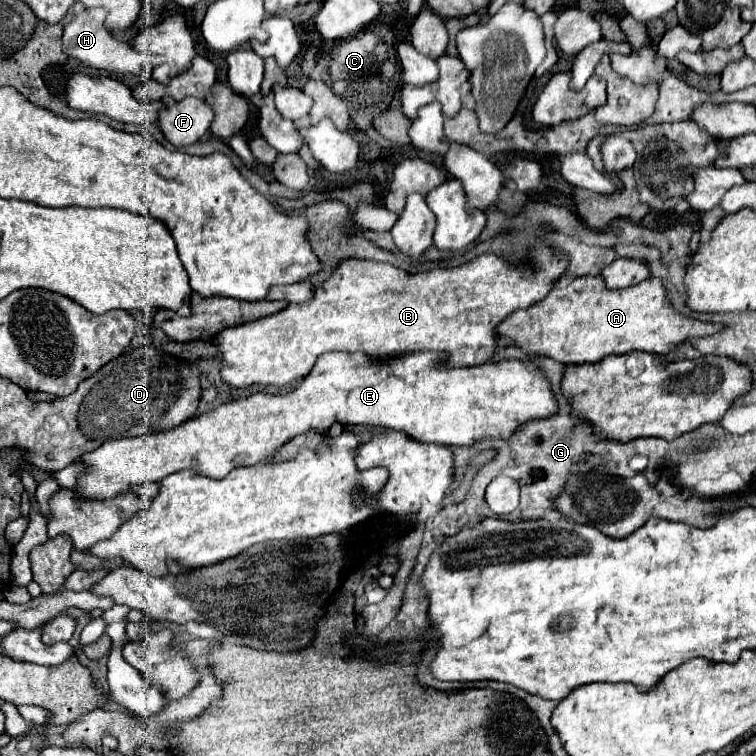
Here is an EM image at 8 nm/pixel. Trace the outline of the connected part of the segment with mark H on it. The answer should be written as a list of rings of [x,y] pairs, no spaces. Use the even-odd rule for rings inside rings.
[[[85,9],[83,13],[75,15],[75,19],[65,27],[63,31],[63,51],[67,53],[67,57],[87,65],[87,67],[95,67],[107,73],[131,73],[131,75],[141,75],[145,69],[149,67],[157,67],[161,63],[165,63],[163,59],[155,59],[149,53],[139,53],[135,51],[131,45],[117,41],[103,25],[105,21],[105,13],[101,9]]]

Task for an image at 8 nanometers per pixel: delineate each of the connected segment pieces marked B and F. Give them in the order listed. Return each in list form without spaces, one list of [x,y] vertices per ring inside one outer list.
[[[537,245],[535,247],[535,253],[533,253],[533,263],[535,263],[535,279],[525,279],[521,269],[493,253],[485,253],[485,255],[479,255],[477,259],[473,259],[471,263],[463,265],[463,267],[455,267],[455,269],[435,269],[435,271],[429,271],[429,273],[419,273],[419,275],[409,275],[407,271],[391,265],[391,263],[381,263],[381,261],[371,261],[371,259],[357,259],[357,257],[351,257],[351,259],[343,259],[337,263],[337,267],[333,269],[331,277],[327,281],[323,281],[321,285],[317,285],[313,289],[313,297],[303,301],[303,303],[297,303],[297,305],[287,305],[285,309],[273,313],[273,315],[267,315],[267,317],[261,317],[257,321],[251,321],[251,323],[245,323],[245,325],[239,325],[239,327],[231,327],[231,329],[225,329],[221,333],[217,333],[211,343],[215,347],[215,357],[225,361],[227,363],[227,369],[221,369],[221,379],[223,383],[227,383],[231,389],[251,389],[255,385],[263,385],[263,387],[277,387],[277,389],[287,389],[287,387],[293,387],[299,379],[307,377],[311,373],[311,369],[315,367],[317,359],[323,355],[323,353],[329,353],[329,351],[343,351],[343,353],[365,353],[367,357],[371,359],[379,359],[379,361],[387,361],[387,359],[393,359],[393,357],[401,357],[403,353],[419,353],[419,351],[441,351],[441,353],[447,353],[449,359],[447,359],[447,365],[451,369],[455,367],[473,367],[473,365],[481,365],[481,363],[487,363],[491,359],[491,355],[495,353],[495,341],[497,341],[497,335],[495,335],[495,329],[497,325],[513,311],[517,309],[525,309],[529,305],[533,305],[535,301],[541,301],[553,287],[553,283],[563,275],[565,267],[567,267],[567,261],[565,257],[559,257],[555,255],[553,251],[549,251],[547,247],[543,245]]]
[[[185,97],[183,101],[167,101],[159,115],[159,127],[167,141],[175,147],[197,143],[211,127],[213,111],[205,101],[197,97]]]

